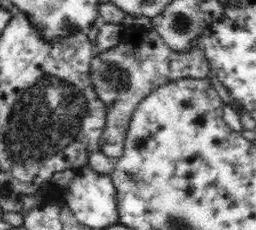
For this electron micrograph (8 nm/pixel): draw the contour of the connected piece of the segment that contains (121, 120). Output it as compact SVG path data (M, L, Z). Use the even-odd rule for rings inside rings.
M154 31L144 32L132 41L122 40L113 49L94 55L90 62L90 81L98 99L106 107L106 121L102 130L102 137L98 140L101 144L101 152L107 158L121 158L126 132L131 122L131 115L135 114L135 107L139 106L143 98L147 98L149 94L160 88L161 84L175 82L181 78L205 78L208 70L209 63L203 50L197 48L195 51L173 52L169 45L161 40L159 33Z

